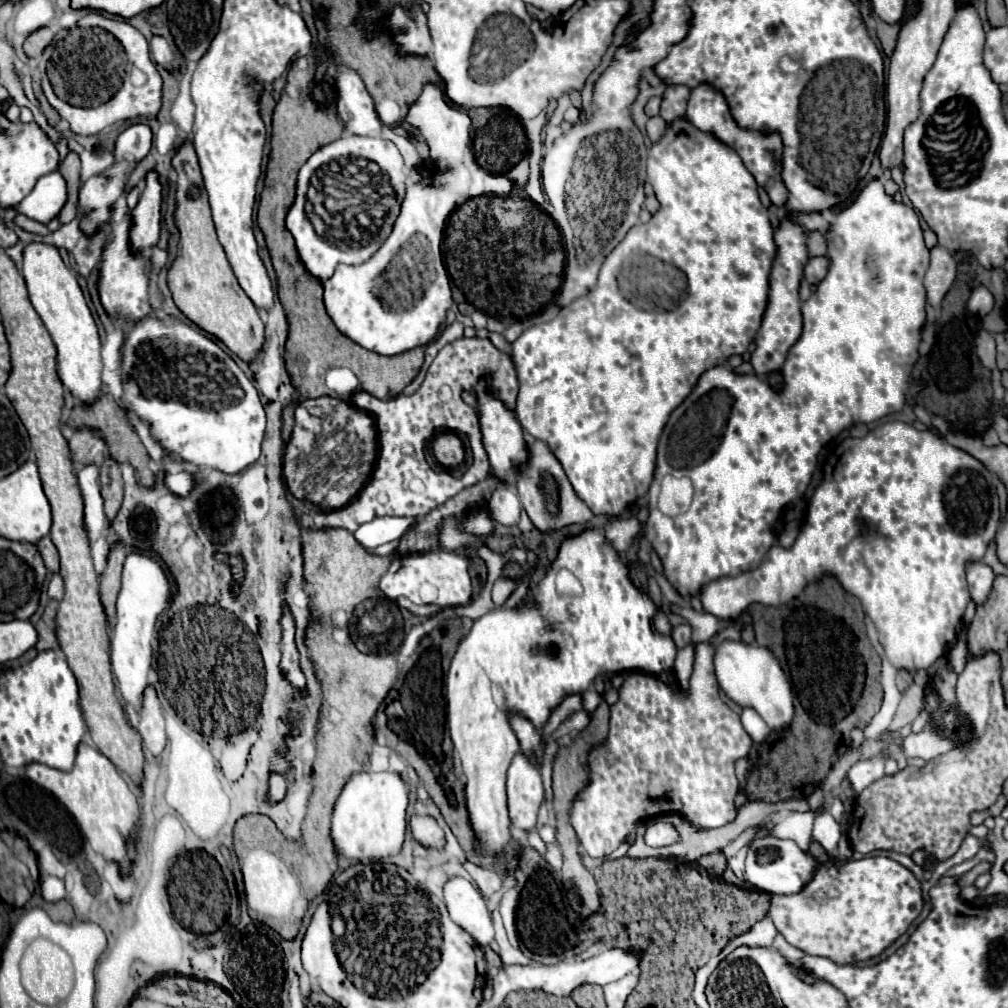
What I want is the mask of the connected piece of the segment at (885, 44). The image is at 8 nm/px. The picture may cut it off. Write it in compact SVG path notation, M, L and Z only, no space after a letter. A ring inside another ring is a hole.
M883 20L877 22L877 38L881 42L881 48L887 56L893 54L895 50L895 44L897 44L897 34L899 34L899 28L903 26L903 22L895 24L895 26L887 26Z

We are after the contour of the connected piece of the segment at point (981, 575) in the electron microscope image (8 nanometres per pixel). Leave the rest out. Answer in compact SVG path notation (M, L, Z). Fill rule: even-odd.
M981 560L977 562L969 562L967 564L967 584L969 584L969 592L971 598L977 604L983 604L987 600L987 594L991 592L995 580L995 572Z

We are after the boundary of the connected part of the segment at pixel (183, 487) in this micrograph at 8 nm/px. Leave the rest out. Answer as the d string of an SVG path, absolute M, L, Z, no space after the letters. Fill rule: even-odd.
M187 470L173 472L173 474L167 472L165 484L167 484L167 488L169 488L171 492L175 492L175 494L179 494L179 496L187 496L187 494L191 492L193 484L195 484L195 478L193 478L193 474L187 472Z

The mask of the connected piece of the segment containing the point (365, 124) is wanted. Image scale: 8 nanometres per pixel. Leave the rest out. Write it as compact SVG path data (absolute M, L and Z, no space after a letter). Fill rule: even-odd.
M339 70L333 74L333 82L337 92L337 118L345 132L357 136L381 136L383 124L359 74L353 70Z

